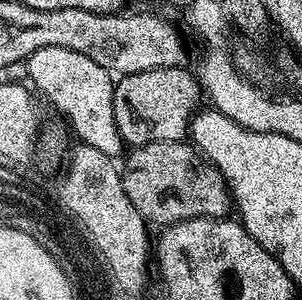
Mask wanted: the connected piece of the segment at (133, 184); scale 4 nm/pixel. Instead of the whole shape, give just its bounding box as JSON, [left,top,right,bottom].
[120,142,232,225]

